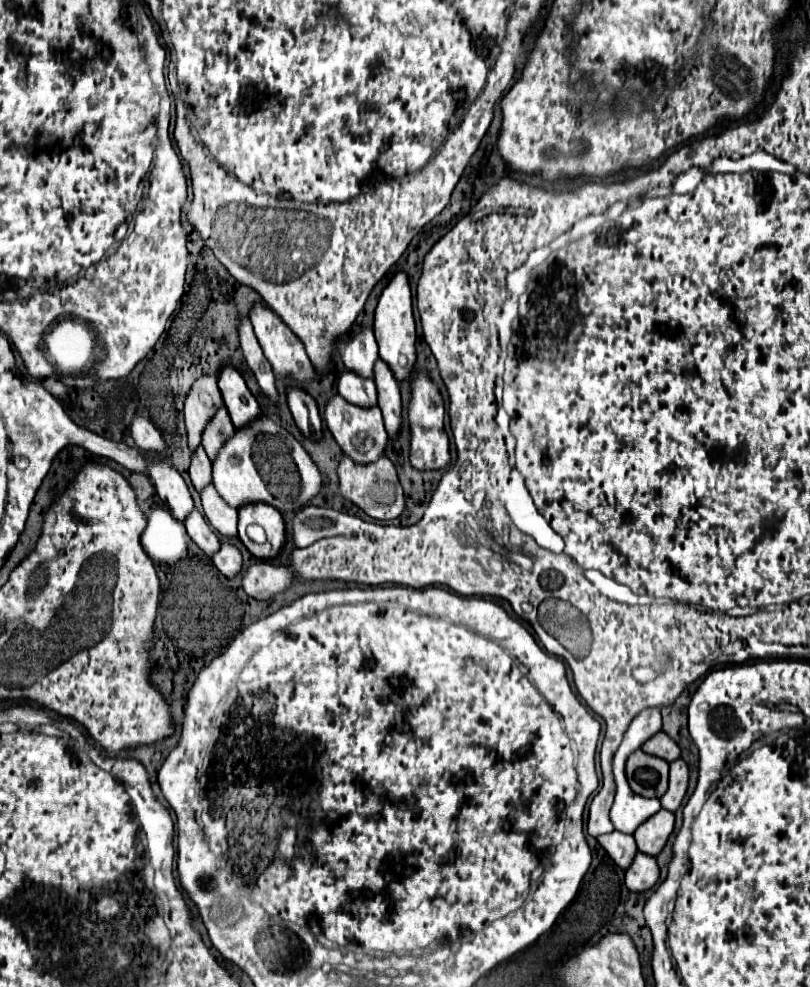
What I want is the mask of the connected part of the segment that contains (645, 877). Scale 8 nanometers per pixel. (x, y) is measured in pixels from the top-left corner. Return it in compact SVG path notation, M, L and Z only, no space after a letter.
M638 852L632 866L626 872L626 886L632 892L644 892L650 890L658 882L658 878L660 878L660 868L656 864L656 858Z

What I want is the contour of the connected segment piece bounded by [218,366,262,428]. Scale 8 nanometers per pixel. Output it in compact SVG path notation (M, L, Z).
M226 366L220 372L218 386L234 428L240 428L240 424L248 424L248 420L256 420L256 416L260 416L262 410L256 398L250 394L244 378L232 366Z

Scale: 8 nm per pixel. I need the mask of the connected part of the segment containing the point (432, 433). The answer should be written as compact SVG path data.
M426 374L412 378L412 400L408 406L412 442L410 442L410 464L416 470L440 470L450 464L450 442L444 432L444 402L440 390Z

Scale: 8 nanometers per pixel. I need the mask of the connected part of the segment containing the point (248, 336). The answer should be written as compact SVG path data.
M242 320L240 322L240 344L242 344L242 352L244 352L244 358L250 366L250 370L254 372L256 380L258 380L258 386L260 390L274 402L278 404L278 390L276 390L276 384L274 384L274 374L272 374L272 366L268 364L266 356L262 354L262 348L254 336L254 330L252 330L252 324L250 320Z

